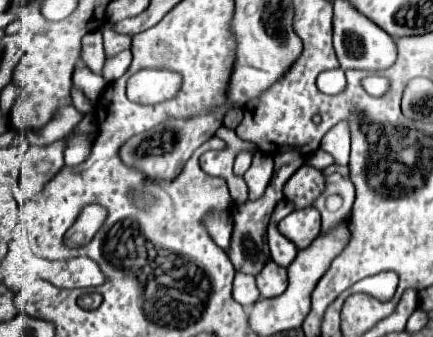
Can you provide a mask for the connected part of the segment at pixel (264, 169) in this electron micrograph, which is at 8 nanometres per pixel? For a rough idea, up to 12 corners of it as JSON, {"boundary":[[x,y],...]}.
{"boundary":[[253,154],[243,174],[249,200],[263,196],[273,174],[271,154]]}

